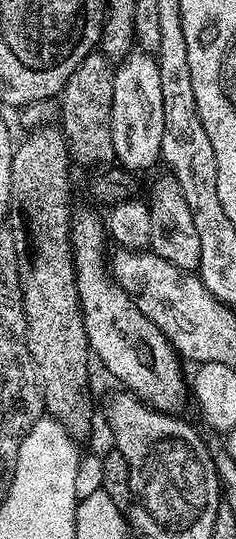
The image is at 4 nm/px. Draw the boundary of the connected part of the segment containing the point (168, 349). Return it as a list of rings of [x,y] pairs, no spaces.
[[[91,211],[79,212],[74,216],[71,226],[72,255],[75,261],[75,280],[78,299],[82,305],[83,324],[85,325],[90,352],[100,359],[102,365],[121,383],[128,392],[142,399],[157,411],[176,414],[189,397],[187,377],[183,375],[181,357],[171,342],[161,333],[157,325],[149,321],[135,306],[132,299],[121,290],[109,272],[103,251],[107,242],[106,226],[101,215]]]

